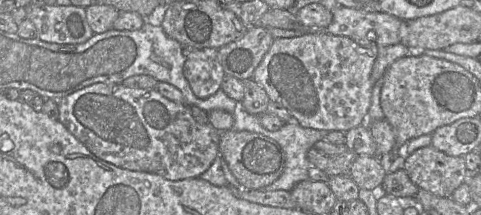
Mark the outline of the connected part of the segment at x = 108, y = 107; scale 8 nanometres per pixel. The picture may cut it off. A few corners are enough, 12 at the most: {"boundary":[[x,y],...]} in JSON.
{"boundary":[[95,83],[59,101],[91,153],[198,178],[220,132],[155,88]]}

